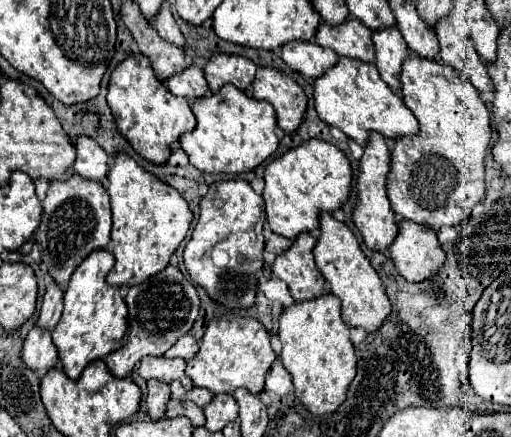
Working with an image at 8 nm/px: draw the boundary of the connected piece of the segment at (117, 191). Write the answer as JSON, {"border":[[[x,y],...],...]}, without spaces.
{"border":[[[115,154],[105,188],[111,194],[113,230],[109,250],[115,256],[115,266],[107,274],[107,282],[113,286],[141,284],[169,264],[171,254],[183,242],[191,226],[193,212],[173,186],[155,178],[129,154]]]}

